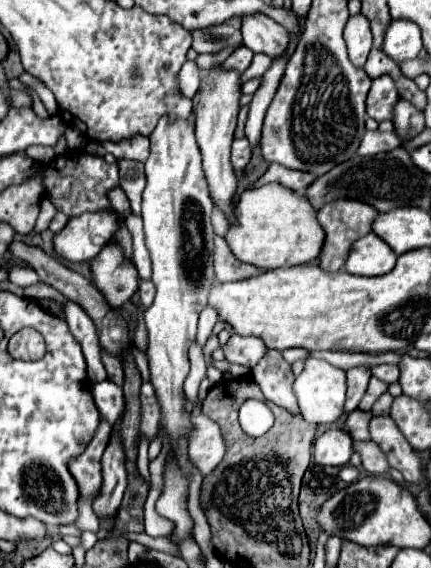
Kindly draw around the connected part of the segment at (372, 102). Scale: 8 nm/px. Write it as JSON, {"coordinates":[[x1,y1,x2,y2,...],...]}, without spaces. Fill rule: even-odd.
{"coordinates":[[380,75,372,81,368,101,366,101,366,113,380,121,392,121,394,119,394,105,400,101,396,83,390,75]]}

